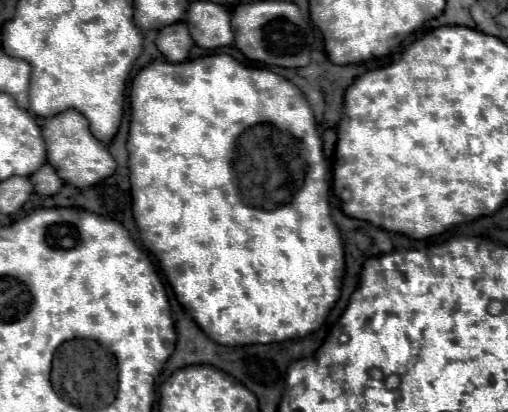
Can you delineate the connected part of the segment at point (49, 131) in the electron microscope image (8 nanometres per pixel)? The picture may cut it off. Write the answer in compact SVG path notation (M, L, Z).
M66 110L52 118L42 120L42 134L48 150L48 164L60 174L60 178L78 190L86 190L102 178L108 178L116 170L116 160L110 156L108 146L92 138L86 118L76 110Z

